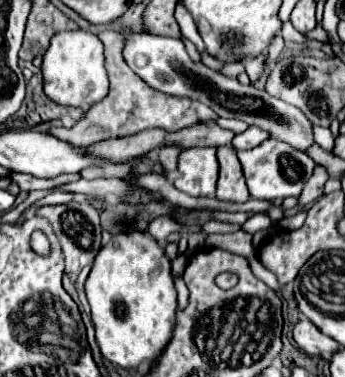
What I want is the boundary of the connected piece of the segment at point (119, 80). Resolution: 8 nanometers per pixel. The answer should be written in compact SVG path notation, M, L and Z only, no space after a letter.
M100 32L98 34L100 40L106 40L104 46L104 56L106 56L106 70L110 76L110 92L104 100L100 100L98 104L94 104L86 116L82 120L78 120L74 124L74 128L52 128L50 134L54 134L60 140L66 140L74 146L92 146L96 142L102 142L106 138L122 138L122 136L130 136L148 128L164 128L168 132L176 132L200 122L208 122L208 120L218 120L212 110L200 102L188 100L188 98L174 98L162 92L152 90L150 86L146 86L124 62L122 50L124 42L122 36L116 32Z

